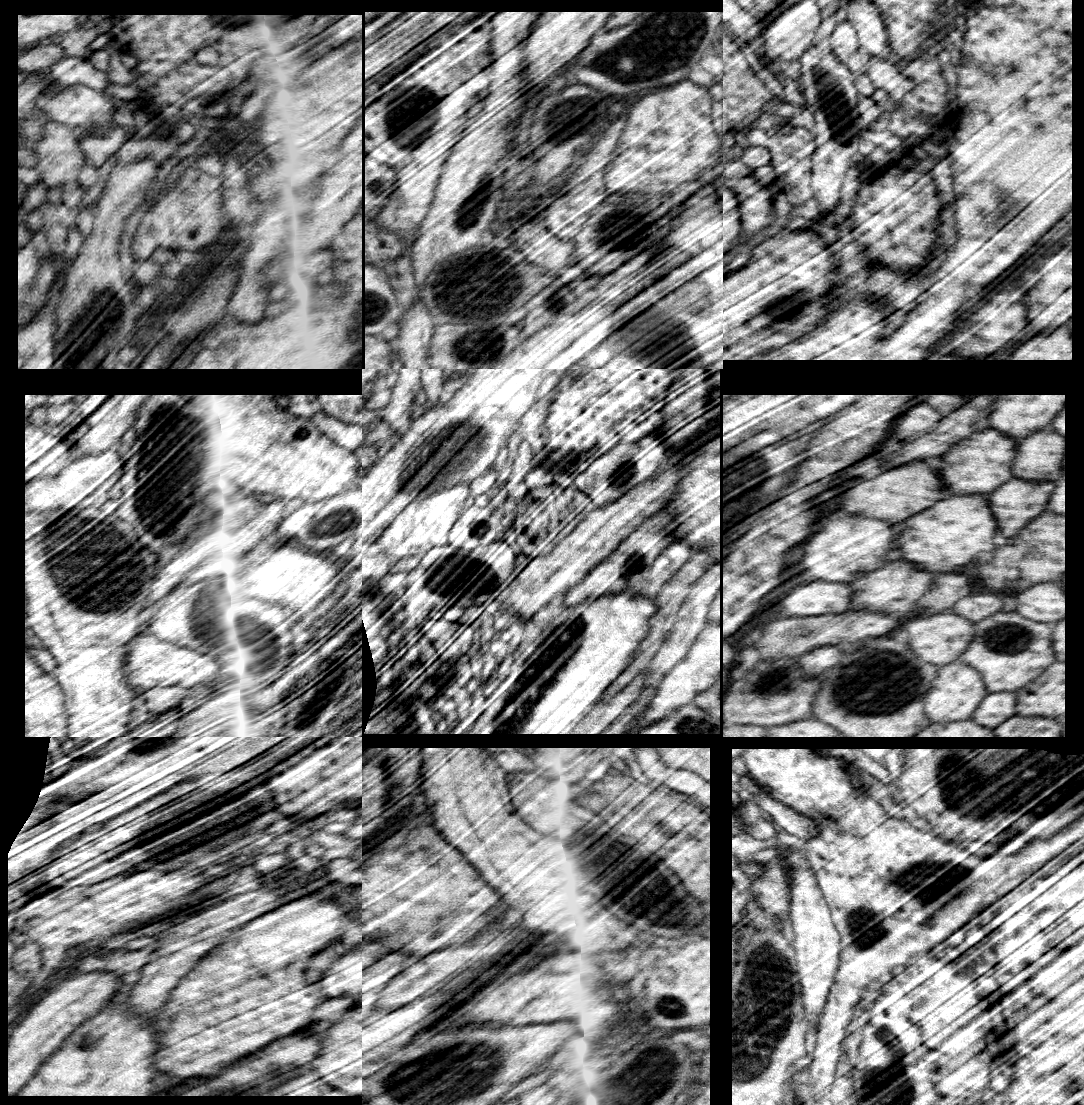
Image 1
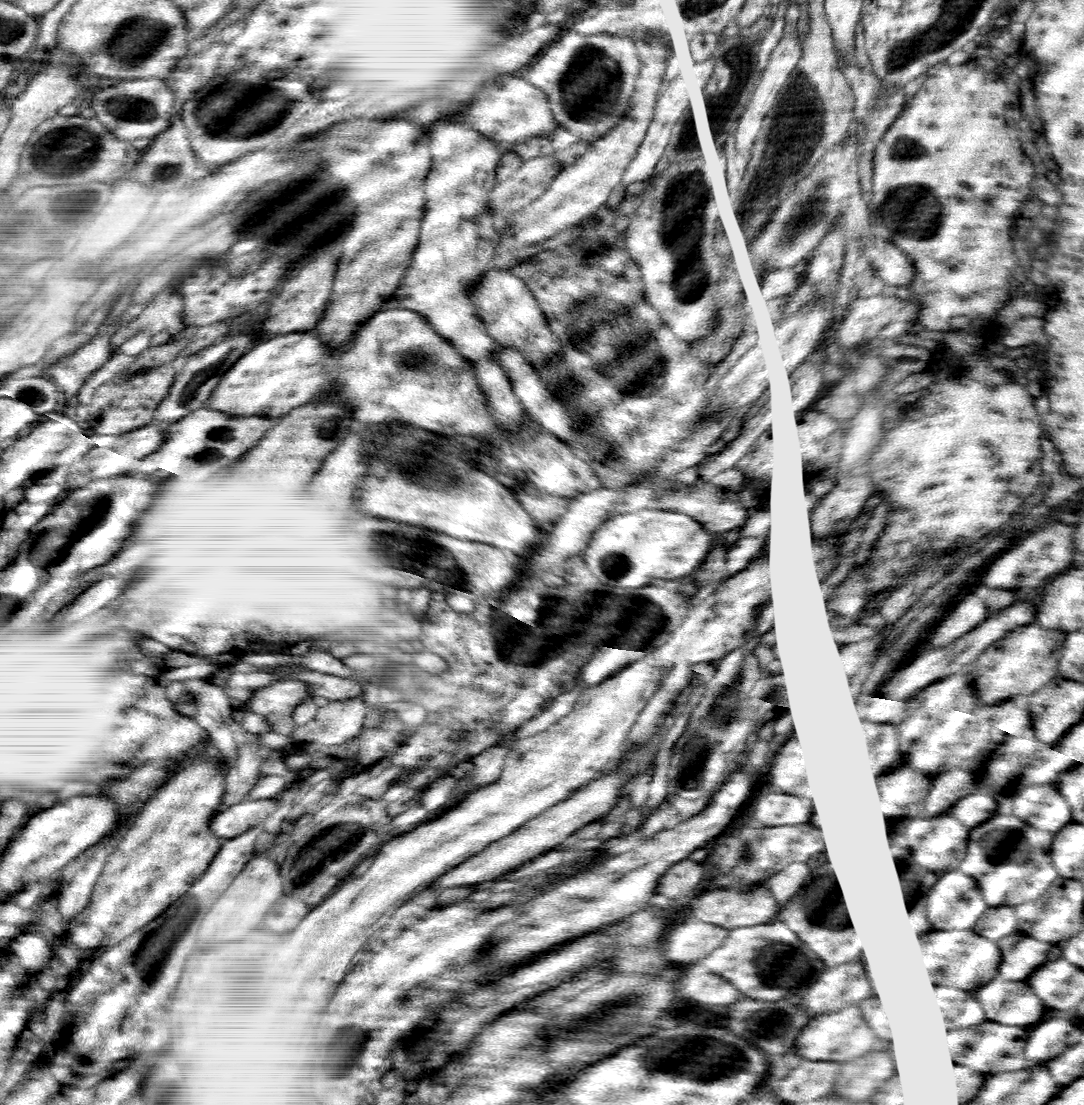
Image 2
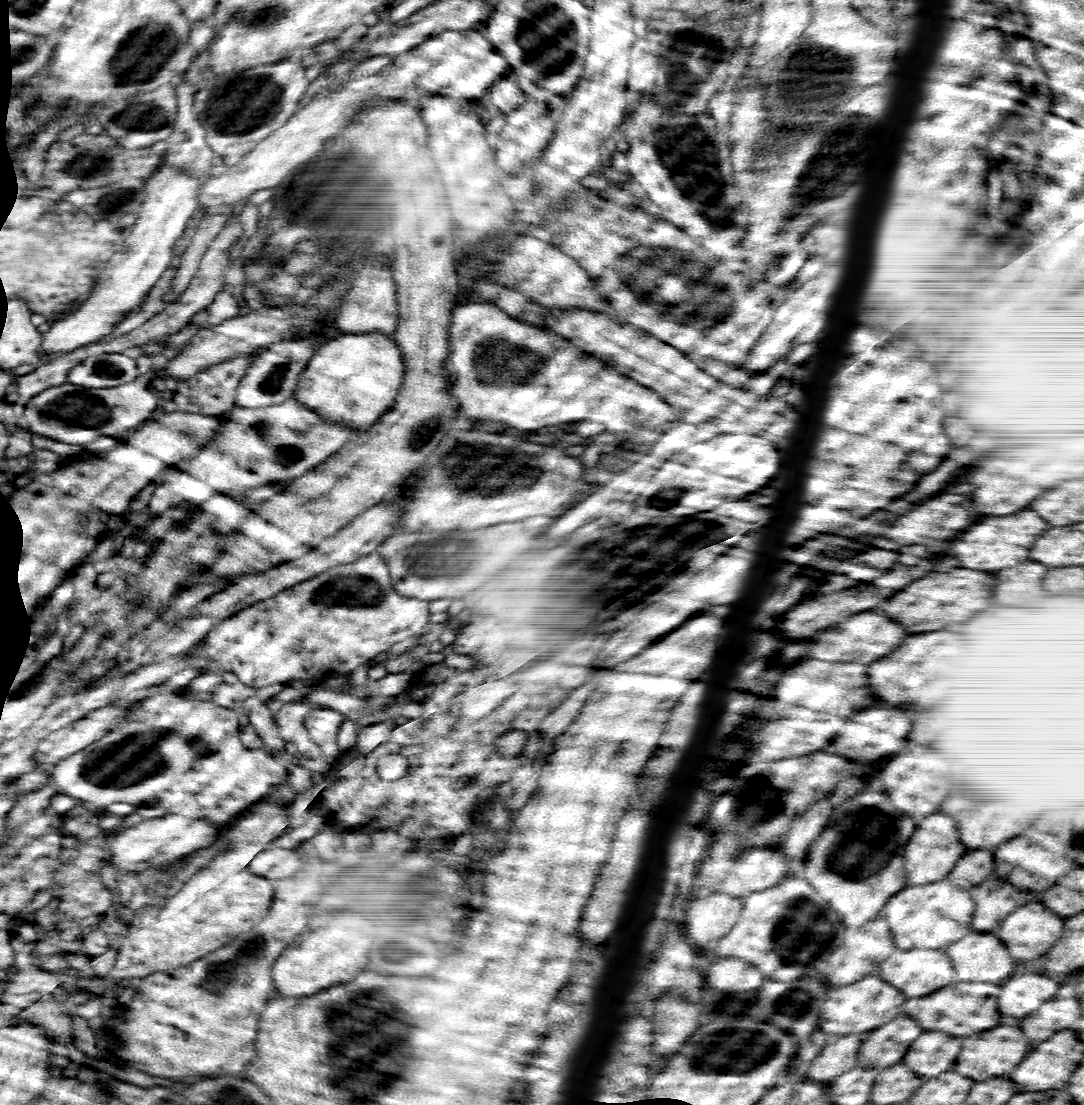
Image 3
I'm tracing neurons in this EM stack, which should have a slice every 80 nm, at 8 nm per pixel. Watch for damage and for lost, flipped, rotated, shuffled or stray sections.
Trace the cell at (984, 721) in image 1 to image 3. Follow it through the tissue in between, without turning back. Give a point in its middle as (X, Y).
(973, 869)

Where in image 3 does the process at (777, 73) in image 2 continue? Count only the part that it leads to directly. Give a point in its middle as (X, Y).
(785, 13)

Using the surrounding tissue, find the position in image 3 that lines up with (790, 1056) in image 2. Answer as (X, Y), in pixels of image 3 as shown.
(822, 1033)

